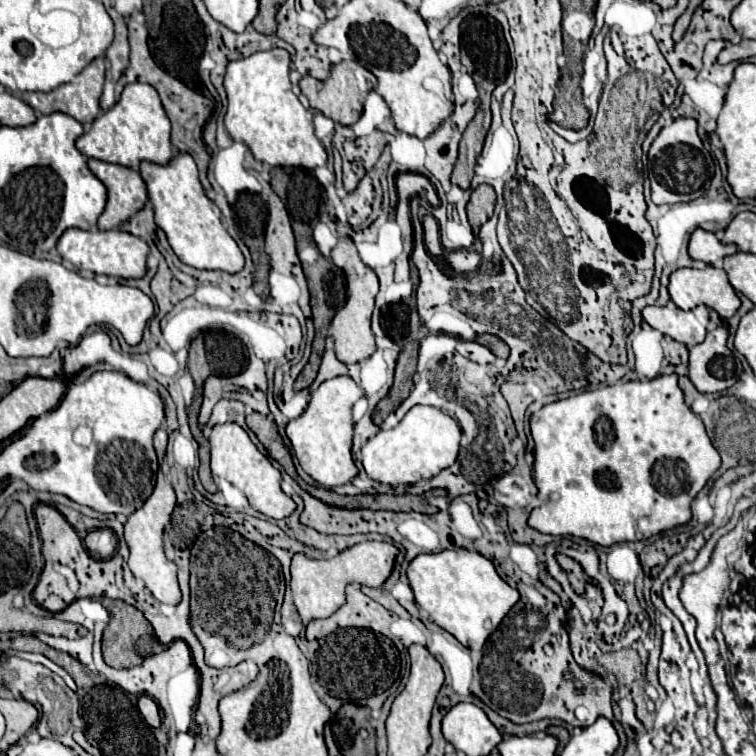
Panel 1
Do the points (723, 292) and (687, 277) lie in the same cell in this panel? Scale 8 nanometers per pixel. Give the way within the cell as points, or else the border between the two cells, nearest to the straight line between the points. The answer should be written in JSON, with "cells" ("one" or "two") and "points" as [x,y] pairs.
{"cells":"one","points":[[705,286]]}

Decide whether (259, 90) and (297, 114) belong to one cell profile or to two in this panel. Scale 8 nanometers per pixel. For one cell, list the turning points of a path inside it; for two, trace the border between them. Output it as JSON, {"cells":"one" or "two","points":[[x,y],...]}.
{"cells":"one","points":[[277,103]]}

